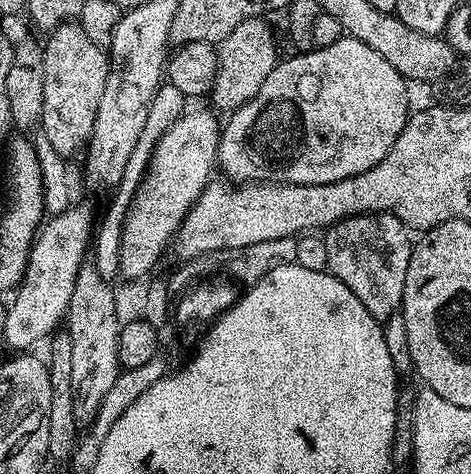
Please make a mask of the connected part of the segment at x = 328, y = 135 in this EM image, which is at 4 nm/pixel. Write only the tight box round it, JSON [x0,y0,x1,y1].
[217,37,411,185]

